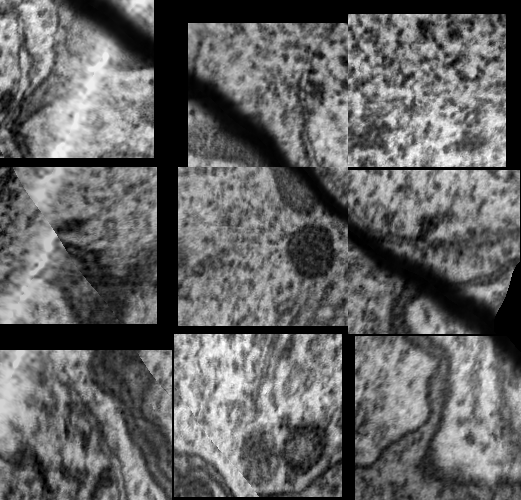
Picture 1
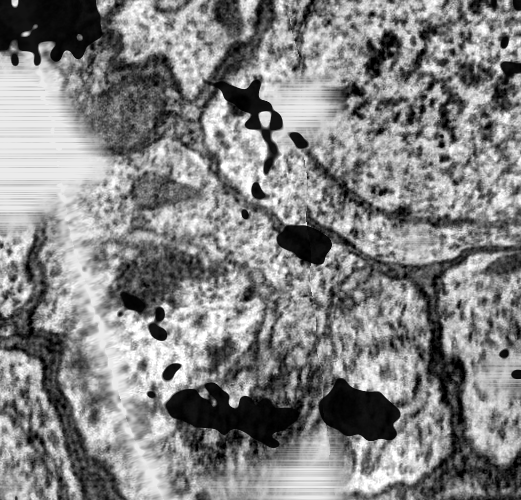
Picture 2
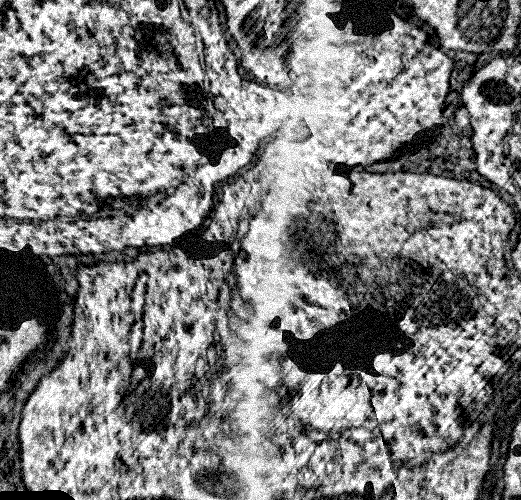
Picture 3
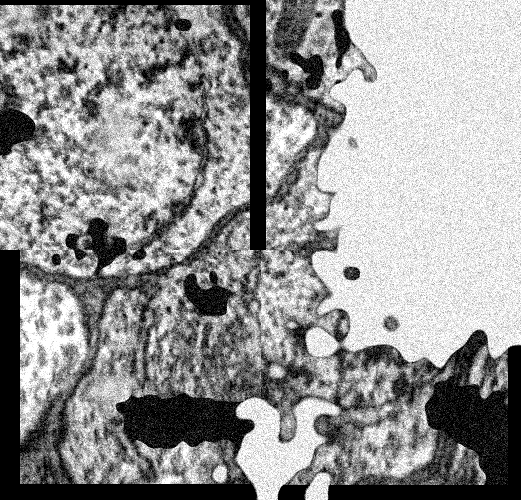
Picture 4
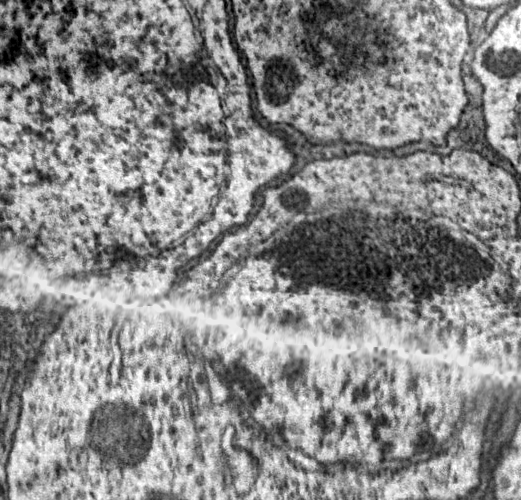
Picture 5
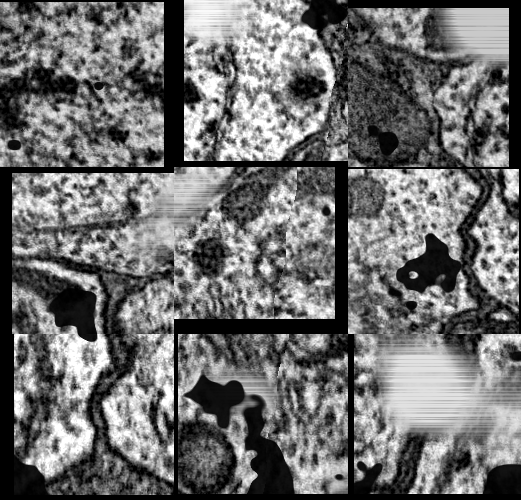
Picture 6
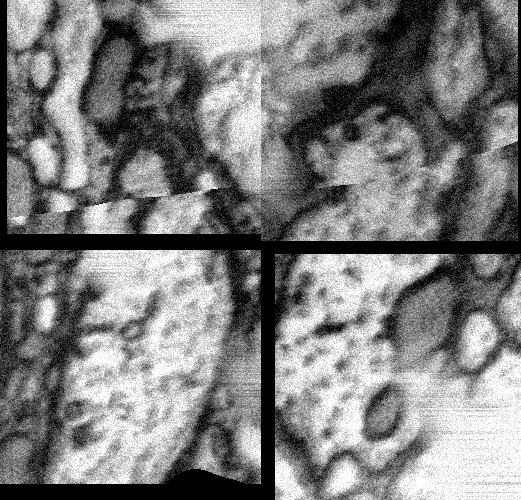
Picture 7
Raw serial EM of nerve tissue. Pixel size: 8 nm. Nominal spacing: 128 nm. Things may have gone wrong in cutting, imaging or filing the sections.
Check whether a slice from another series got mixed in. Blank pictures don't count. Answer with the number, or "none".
7

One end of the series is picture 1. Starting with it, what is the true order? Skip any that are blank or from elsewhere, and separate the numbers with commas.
1, 6, 2, 4, 3, 5

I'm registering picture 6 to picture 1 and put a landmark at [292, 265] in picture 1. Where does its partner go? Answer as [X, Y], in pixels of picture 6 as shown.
[241, 272]

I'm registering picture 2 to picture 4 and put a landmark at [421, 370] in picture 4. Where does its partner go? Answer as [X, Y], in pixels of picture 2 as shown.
[92, 412]

